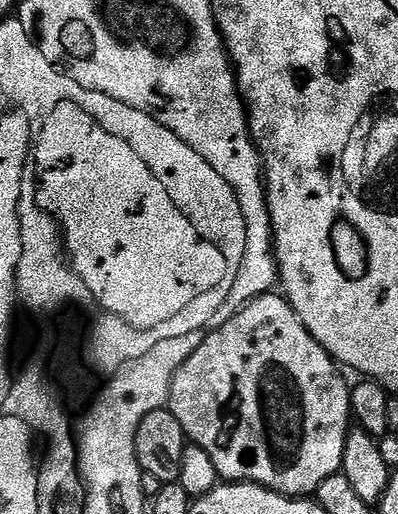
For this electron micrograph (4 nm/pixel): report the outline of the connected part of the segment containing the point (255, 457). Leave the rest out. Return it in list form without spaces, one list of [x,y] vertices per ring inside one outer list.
[[[283,294],[258,295],[237,315],[230,317],[226,325],[214,329],[214,333],[210,333],[206,341],[202,341],[202,345],[198,345],[198,349],[194,349],[194,353],[186,357],[184,364],[172,375],[172,388],[168,390],[166,406],[174,413],[174,417],[178,417],[178,425],[182,425],[187,442],[206,449],[210,461],[214,461],[214,469],[218,469],[221,480],[230,483],[257,483],[283,495],[312,497],[315,496],[318,485],[326,481],[326,477],[341,474],[342,453],[346,449],[346,437],[352,419],[352,393],[350,383],[340,376],[339,370],[341,371],[341,368],[336,360],[326,353],[326,349],[322,349],[322,345],[318,345],[318,341],[314,341],[314,337],[308,332],[306,325],[302,325],[298,313],[294,313]]]

